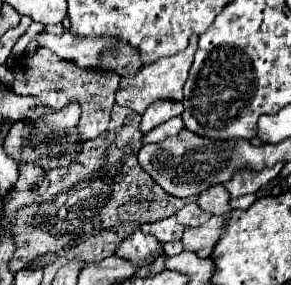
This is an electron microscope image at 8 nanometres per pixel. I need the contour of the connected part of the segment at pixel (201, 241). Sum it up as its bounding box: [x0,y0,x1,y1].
[181,216,227,258]

